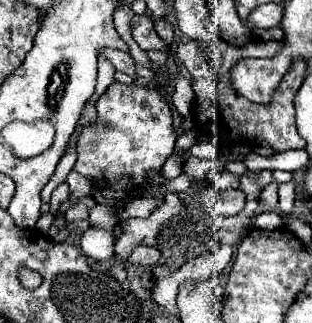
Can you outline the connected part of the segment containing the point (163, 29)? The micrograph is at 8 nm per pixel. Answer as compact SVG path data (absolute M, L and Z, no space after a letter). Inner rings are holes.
M164 18L162 20L154 20L154 28L158 32L158 36L166 42L166 44L172 44L172 38L174 38L174 28L170 22L166 22Z

